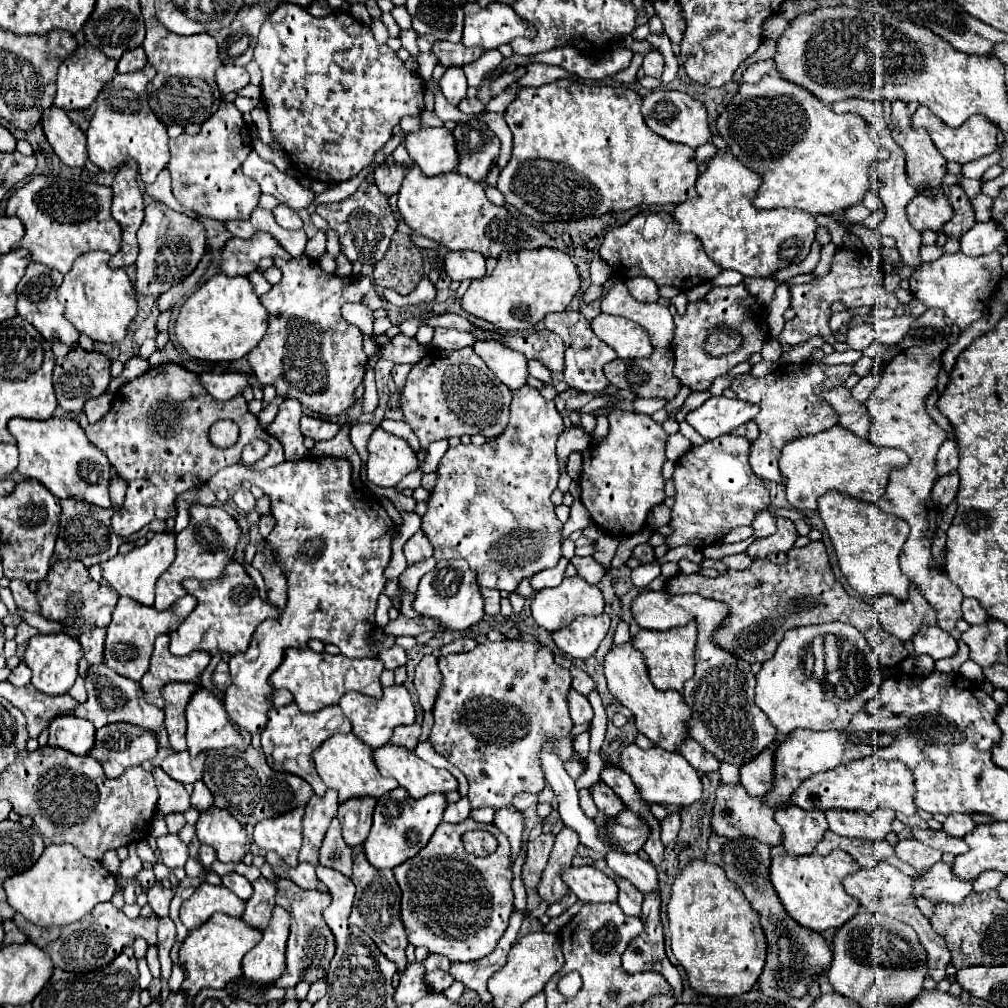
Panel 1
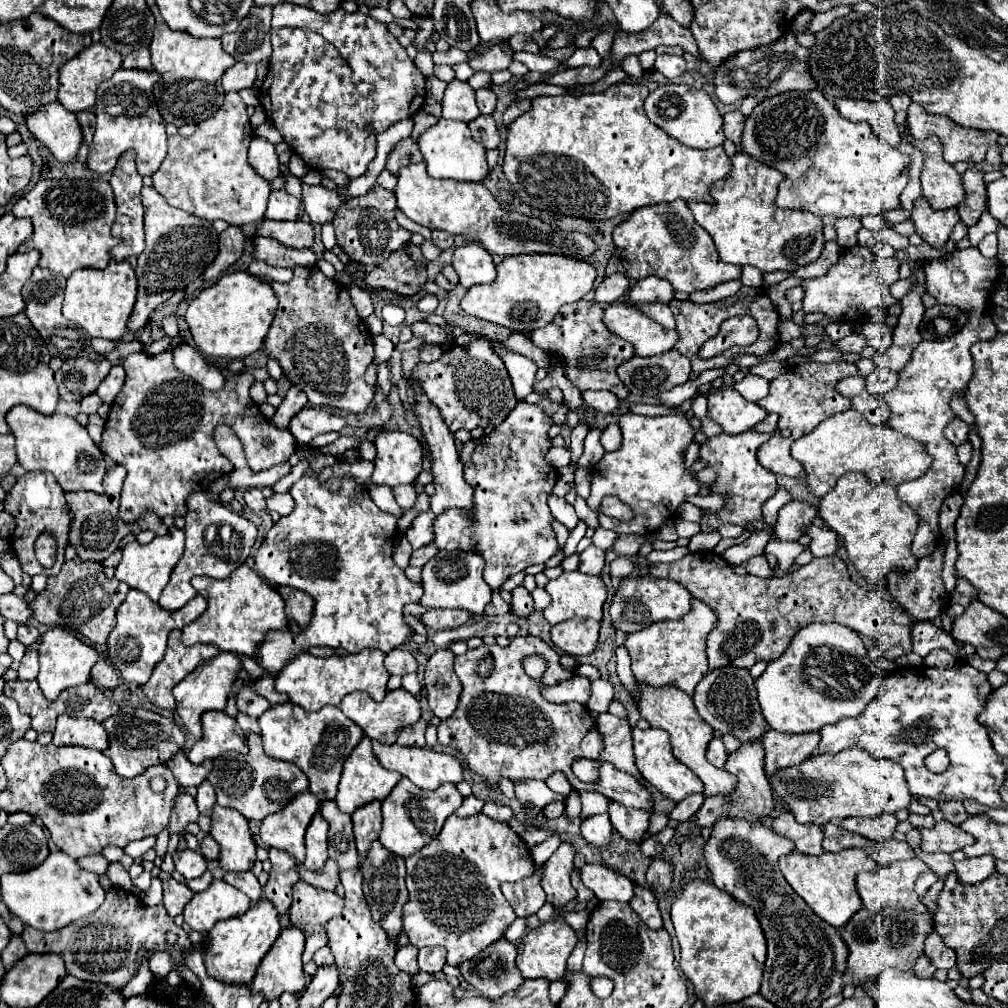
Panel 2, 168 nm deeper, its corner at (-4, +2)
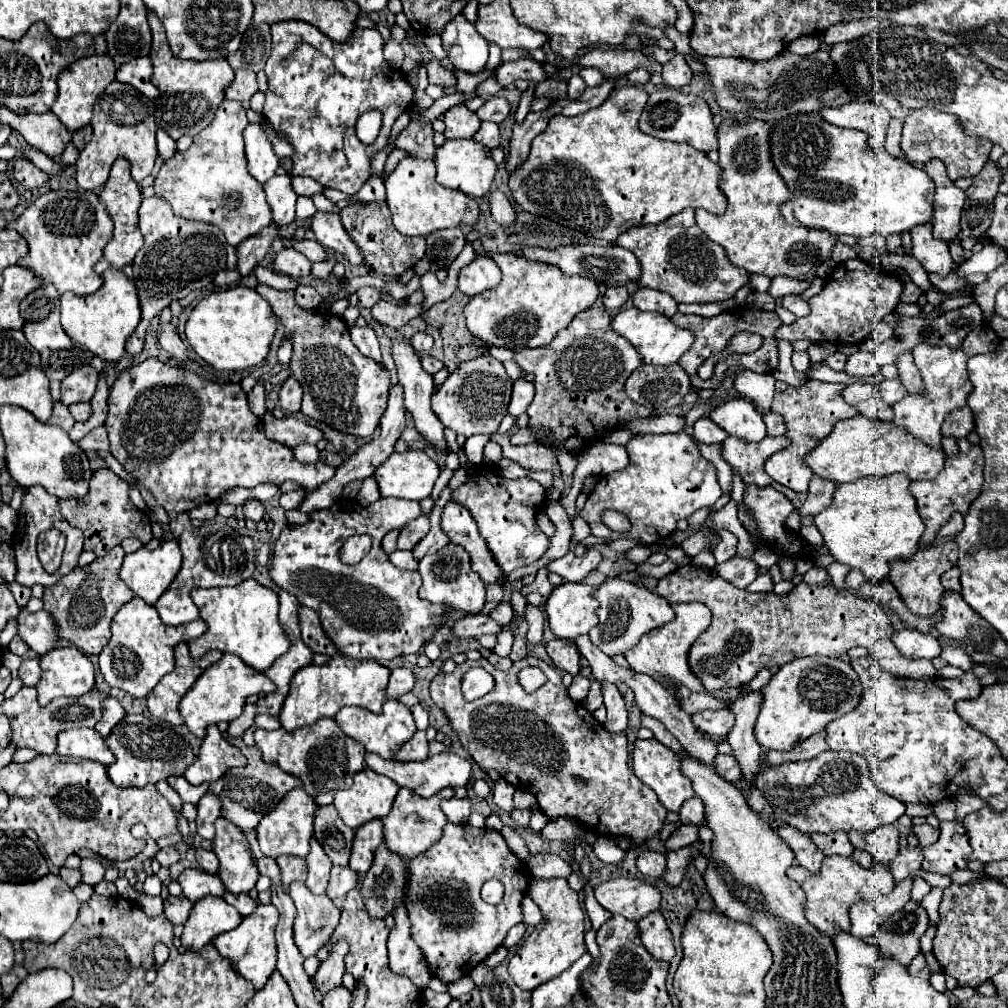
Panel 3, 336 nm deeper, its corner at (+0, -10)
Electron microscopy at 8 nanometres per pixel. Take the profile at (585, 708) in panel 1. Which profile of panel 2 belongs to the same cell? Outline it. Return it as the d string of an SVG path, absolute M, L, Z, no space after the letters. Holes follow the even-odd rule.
M573 674L573 678L565 682L559 682L555 686L543 686L541 694L549 702L573 702L575 700L585 706L591 694L591 682L579 674Z

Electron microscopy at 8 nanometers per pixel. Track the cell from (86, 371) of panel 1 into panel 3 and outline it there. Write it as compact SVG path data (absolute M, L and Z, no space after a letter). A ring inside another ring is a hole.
M83 366L71 372L61 382L61 404L71 406L75 402L89 402L97 390L99 374L91 366Z

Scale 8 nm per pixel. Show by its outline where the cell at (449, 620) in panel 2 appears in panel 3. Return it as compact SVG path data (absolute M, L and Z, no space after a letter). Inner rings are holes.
M485 614L465 616L451 626L451 632L455 638L477 638L483 634L499 634L499 630L501 626Z

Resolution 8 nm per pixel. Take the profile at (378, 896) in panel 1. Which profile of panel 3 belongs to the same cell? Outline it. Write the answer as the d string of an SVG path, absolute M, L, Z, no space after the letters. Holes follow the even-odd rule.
M381 844L375 850L373 866L361 882L361 896L371 918L393 916L395 904L401 904L405 880L405 862L385 844Z

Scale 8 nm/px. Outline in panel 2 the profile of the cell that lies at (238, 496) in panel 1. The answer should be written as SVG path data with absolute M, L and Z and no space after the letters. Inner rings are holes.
M249 488L245 490L245 504L251 508L251 510L265 510L265 498L261 494L259 488Z

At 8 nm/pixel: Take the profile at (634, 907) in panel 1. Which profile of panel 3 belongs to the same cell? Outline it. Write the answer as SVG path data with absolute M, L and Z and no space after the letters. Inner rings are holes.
M649 912L643 920L637 922L637 926L639 926L641 942L645 944L645 948L655 958L671 962L675 956L675 948L673 948L671 932L667 930L663 914L661 912Z

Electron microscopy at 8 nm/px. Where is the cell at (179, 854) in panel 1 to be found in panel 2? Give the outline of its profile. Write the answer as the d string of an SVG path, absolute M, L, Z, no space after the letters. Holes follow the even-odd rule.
M193 850L177 852L173 856L173 860L175 860L175 870L187 880L189 878L199 878L207 870L207 860L199 852L193 852Z

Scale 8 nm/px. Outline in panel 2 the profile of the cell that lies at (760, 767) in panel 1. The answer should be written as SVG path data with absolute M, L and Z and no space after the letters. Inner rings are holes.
M765 732L765 772L771 776L777 768L799 766L819 746L819 732L807 732L803 736L783 736L779 732Z

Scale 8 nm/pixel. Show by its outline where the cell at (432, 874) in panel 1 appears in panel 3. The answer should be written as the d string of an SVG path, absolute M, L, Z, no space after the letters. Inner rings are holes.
M447 824L443 828L441 840L433 844L425 854L409 862L409 882L407 882L405 904L407 904L407 914L411 920L411 938L421 948L431 974L443 980L445 984L455 982L467 976L495 948L499 948L509 928L523 920L521 900L525 896L529 880L531 880L531 874L529 874L527 864L509 850L505 838L497 830L471 828L469 824ZM491 878L497 878L505 886L505 896L501 904L497 906L485 904L479 894L481 886Z

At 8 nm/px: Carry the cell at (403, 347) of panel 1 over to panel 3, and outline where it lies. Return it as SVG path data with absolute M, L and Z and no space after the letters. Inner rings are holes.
M425 354L425 356L421 358L421 366L423 366L423 370L425 370L427 374L435 374L435 372L439 372L445 364L443 364L441 360L437 360L437 358L433 358L433 356Z

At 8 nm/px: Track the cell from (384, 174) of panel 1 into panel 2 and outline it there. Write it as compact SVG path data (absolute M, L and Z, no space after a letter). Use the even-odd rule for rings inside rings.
M405 138L389 152L387 170L397 176L401 166L407 166L407 164L413 164L413 162L421 162L421 160L423 160L423 154L421 154L417 142L413 138Z

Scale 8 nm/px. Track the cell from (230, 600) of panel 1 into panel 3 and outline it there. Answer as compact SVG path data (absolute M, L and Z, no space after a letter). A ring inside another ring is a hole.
M253 578L233 588L205 588L191 590L191 598L207 624L207 632L195 640L189 640L189 654L197 660L209 650L221 650L239 656L247 666L263 672L275 658L289 650L289 638L277 620L277 594Z

